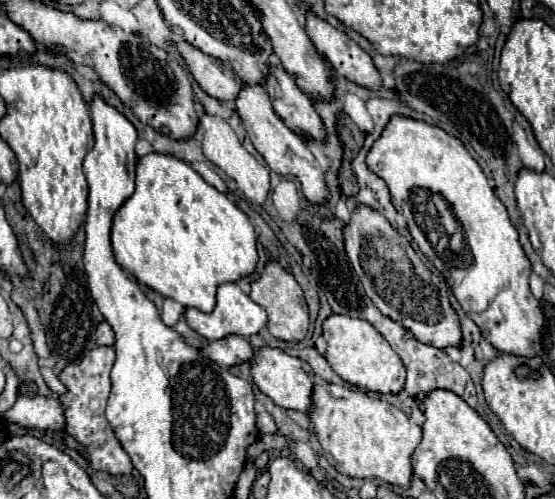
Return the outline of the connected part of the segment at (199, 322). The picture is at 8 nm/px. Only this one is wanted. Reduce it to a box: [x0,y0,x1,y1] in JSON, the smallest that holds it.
[185,284,267,340]

